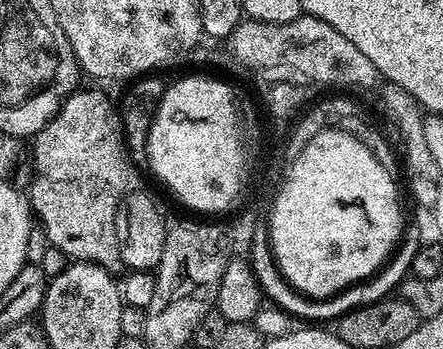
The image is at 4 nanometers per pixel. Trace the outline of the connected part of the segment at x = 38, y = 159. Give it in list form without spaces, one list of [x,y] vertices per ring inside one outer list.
[[[79,88],[62,102],[51,121],[34,134],[32,160],[34,178],[28,190],[30,208],[40,229],[46,233],[49,244],[74,261],[91,261],[111,271],[117,270],[122,265],[122,248],[118,242],[118,210],[131,188],[132,166],[132,158],[126,152],[119,106],[115,102],[113,105],[109,95],[98,89]]]

